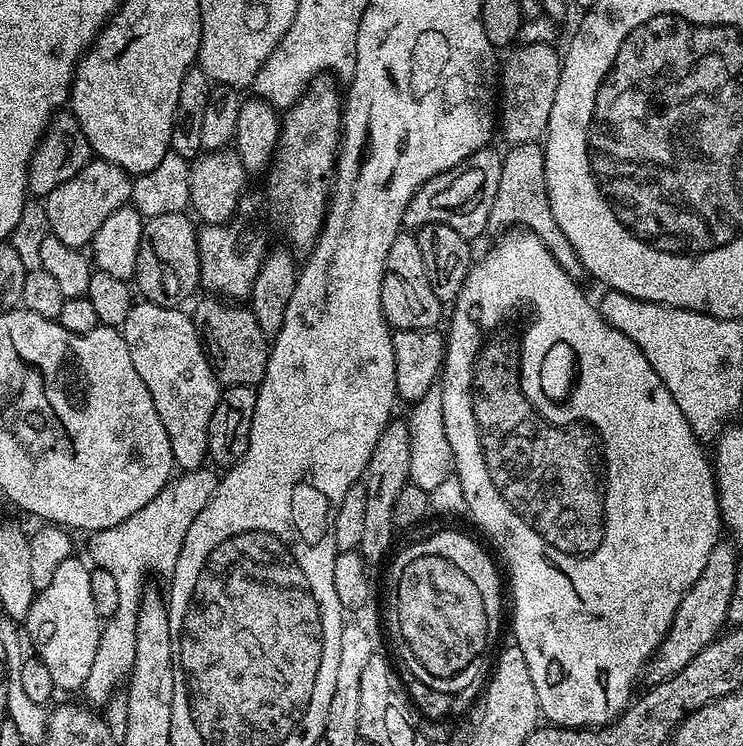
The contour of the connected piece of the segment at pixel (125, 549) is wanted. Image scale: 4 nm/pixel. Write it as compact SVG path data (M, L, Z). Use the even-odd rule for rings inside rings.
M201 466L194 472L177 475L153 500L146 502L138 514L130 514L130 518L118 526L91 533L91 563L114 574L114 582L118 582L118 610L100 629L98 654L94 654L90 678L86 678L82 689L86 699L102 703L115 690L116 683L120 679L121 683L131 673L136 645L136 615L140 609L140 598L146 591L144 579L148 572L172 573L186 542L186 534L190 534L190 526L194 526L194 518L202 514L216 493L218 476L215 474L211 467Z

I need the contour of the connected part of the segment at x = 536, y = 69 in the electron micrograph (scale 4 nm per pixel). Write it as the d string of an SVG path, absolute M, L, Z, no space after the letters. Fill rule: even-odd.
M523 44L511 53L513 56L505 64L503 61L498 72L498 128L504 131L508 144L512 146L537 143L547 133L550 110L554 110L554 94L558 94L562 63L561 53L556 53L548 44Z

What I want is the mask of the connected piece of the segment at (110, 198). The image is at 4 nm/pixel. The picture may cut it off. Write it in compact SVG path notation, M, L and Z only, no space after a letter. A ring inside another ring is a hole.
M94 158L70 182L62 182L49 196L43 197L42 203L48 219L48 230L58 238L58 242L66 242L66 246L77 250L89 247L98 234L98 226L114 214L114 210L125 207L132 198L133 177L108 160Z

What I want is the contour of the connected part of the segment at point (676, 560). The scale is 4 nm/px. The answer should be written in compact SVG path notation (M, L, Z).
M512 230L507 234L501 235L497 239L496 245L485 254L484 257L477 259L473 263L470 274L466 278L464 288L458 294L452 312L452 326L446 330L446 353L444 357L444 366L442 369L442 387L444 398L442 400L442 412L445 415L446 436L450 442L450 448L453 450L453 462L455 464L454 476L460 481L462 491L466 496L467 515L472 516L472 520L492 539L494 547L500 551L500 556L504 559L504 564L508 567L508 576L512 579L512 604L516 609L512 612L512 632L516 635L514 640L515 647L522 650L526 657L526 666L530 666L530 678L534 681L534 690L538 694L538 706L540 707L541 717L549 725L557 728L572 728L575 730L599 730L613 721L620 719L628 711L633 703L632 687L636 684L636 679L642 676L649 660L656 654L657 648L663 642L668 628L672 625L674 614L682 602L682 598L698 582L706 562L710 558L710 550L722 539L722 517L720 514L720 497L716 495L716 474L713 461L704 453L704 448L697 436L692 433L692 427L688 417L682 414L680 402L670 395L667 383L661 381L660 374L655 372L650 366L650 362L642 354L642 350L626 334L614 330L604 321L600 315L600 309L595 303L588 301L588 296L579 288L580 284L572 279L551 256L542 241L532 232L525 230Z

